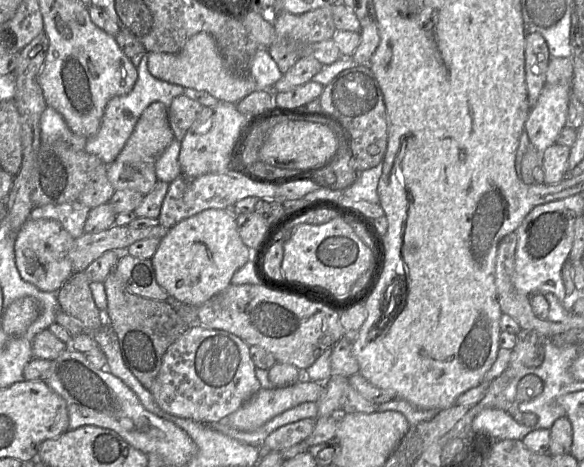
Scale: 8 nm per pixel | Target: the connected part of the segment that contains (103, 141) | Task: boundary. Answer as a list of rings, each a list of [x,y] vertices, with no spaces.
[[[148,52],[137,66],[137,81],[129,94],[113,97],[107,104],[98,132],[87,138],[85,151],[100,158],[105,164],[112,163],[133,132],[135,125],[143,111],[153,102],[162,102],[167,108],[173,98],[178,95],[185,95],[185,87],[172,84],[155,78],[148,69]]]

